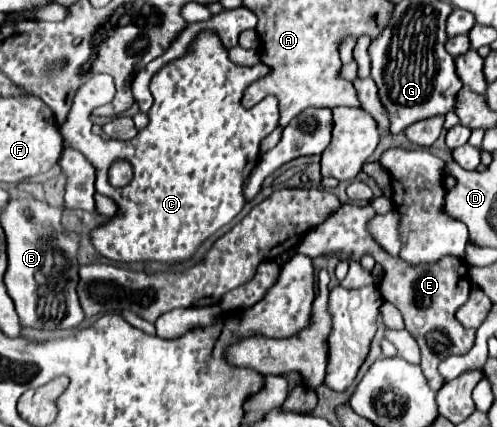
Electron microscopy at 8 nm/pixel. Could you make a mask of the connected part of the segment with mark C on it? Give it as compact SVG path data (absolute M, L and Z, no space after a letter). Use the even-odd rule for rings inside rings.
M201 32L199 38L195 40L195 44L191 46L191 50L189 50L187 56L183 56L183 58L179 58L179 60L167 64L161 72L157 72L157 74L153 76L153 80L151 80L151 94L153 94L153 98L155 98L155 104L153 104L153 108L149 110L149 120L151 120L151 122L149 122L147 128L143 128L143 130L141 130L133 140L129 140L129 142L103 140L101 136L97 136L97 134L91 132L91 120L89 120L89 116L81 116L81 114L79 114L82 112L91 114L95 108L110 103L113 100L116 93L113 78L107 74L96 74L87 80L87 84L83 84L83 86L77 90L75 98L73 98L73 106L71 106L71 110L69 110L69 116L67 116L65 124L61 126L61 134L63 134L65 140L71 142L71 146L73 146L75 150L79 150L79 152L97 168L97 184L95 184L97 192L101 192L101 194L113 198L113 200L119 204L119 216L115 216L111 222L107 222L105 226L101 226L101 228L97 228L97 230L91 232L93 246L95 246L95 250L97 250L101 256L111 258L111 260L115 260L115 262L147 262L147 260L177 262L177 260L187 260L187 258L203 244L205 238L209 238L209 236L211 236L213 232L217 232L219 228L227 226L227 224L241 212L241 208L245 206L243 182L245 182L245 178L251 174L251 170L255 168L255 164L257 164L257 160L259 160L259 144L261 144L261 140L277 128L277 120L279 120L278 101L274 96L265 97L259 104L255 104L255 106L249 108L249 110L241 106L241 98L243 98L245 88L247 88L253 80L263 78L267 72L269 72L269 68L263 66L263 64L255 64L255 66L237 66L237 64L233 64L233 62L229 60L229 56L227 56L227 50L219 44L219 38L217 38L213 32ZM117 158L129 160L131 166L133 166L133 170L135 170L133 180L131 180L127 186L123 186L123 188L113 188L113 186L109 184L109 180L107 180L107 170L109 170L109 166L113 164L113 160L117 160Z

